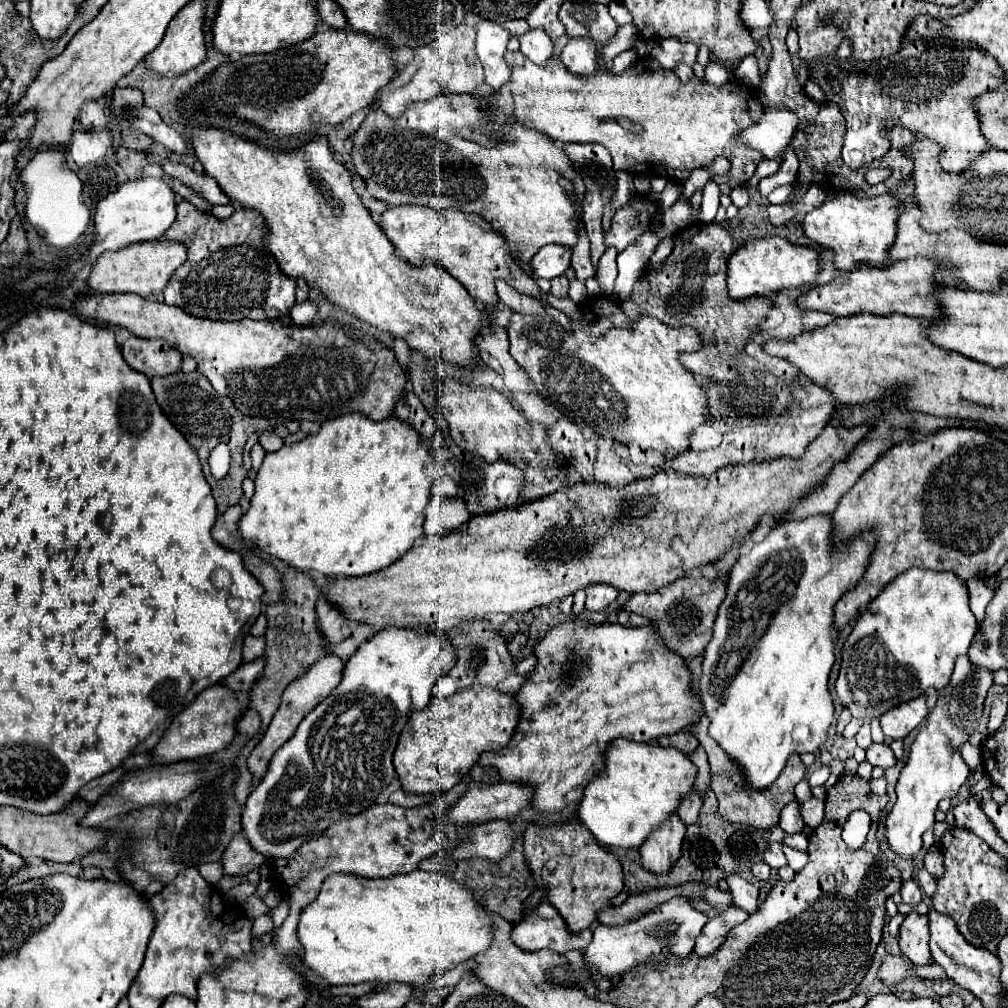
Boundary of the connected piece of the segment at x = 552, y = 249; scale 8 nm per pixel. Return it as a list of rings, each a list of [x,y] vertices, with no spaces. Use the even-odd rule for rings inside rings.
[[[558,244],[544,246],[530,262],[534,268],[534,276],[548,280],[562,276],[570,266],[570,256],[572,256],[572,248],[568,246],[558,246]]]

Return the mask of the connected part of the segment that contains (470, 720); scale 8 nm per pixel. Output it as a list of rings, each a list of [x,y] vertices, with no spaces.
[[[470,686],[448,698],[432,698],[424,710],[412,712],[394,750],[394,770],[408,794],[448,792],[466,778],[482,752],[504,748],[520,718],[512,696],[486,686]]]

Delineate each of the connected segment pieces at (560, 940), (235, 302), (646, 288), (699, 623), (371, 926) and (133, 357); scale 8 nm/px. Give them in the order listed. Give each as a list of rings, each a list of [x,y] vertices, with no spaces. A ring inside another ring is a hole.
[[[542,902],[534,914],[526,916],[518,926],[514,926],[514,942],[522,946],[522,950],[558,950],[558,954],[564,954],[574,948],[586,948],[592,942],[592,930],[580,930],[570,932],[564,918],[558,914],[558,910]]]
[[[188,200],[178,202],[174,226],[164,234],[168,240],[184,242],[188,260],[174,272],[164,302],[178,306],[196,318],[210,320],[278,320],[292,324],[290,308],[294,306],[296,282],[280,272],[276,258],[264,244],[266,224],[258,210],[242,208],[226,220],[196,210]]]
[[[696,224],[676,234],[676,246],[672,254],[664,260],[662,270],[648,268],[642,278],[636,282],[630,298],[620,302],[622,310],[630,320],[640,318],[642,314],[654,316],[668,326],[692,326],[698,328],[704,350],[694,354],[684,354],[682,364],[692,372],[700,374],[708,380],[720,380],[734,376],[734,356],[746,344],[746,338],[754,332],[766,312],[772,308],[772,302],[766,298],[748,298],[748,300],[732,300],[726,290],[726,262],[736,242],[730,232],[720,228],[718,224]],[[700,326],[708,326],[708,338]]]
[[[686,576],[678,578],[678,582],[662,586],[652,594],[634,594],[624,604],[624,608],[652,620],[658,626],[664,644],[688,660],[692,656],[702,654],[706,644],[710,642],[716,610],[722,604],[724,596],[726,596],[726,582]]]
[[[414,870],[390,878],[358,878],[332,874],[320,888],[318,898],[300,914],[298,938],[304,946],[304,966],[320,974],[334,986],[362,982],[402,982],[416,988],[426,984],[440,972],[452,970],[460,962],[474,958],[492,944],[494,924],[486,906],[474,898],[474,892],[444,874]]]
[[[132,336],[122,344],[124,360],[138,372],[152,376],[168,376],[180,370],[182,354],[176,348],[170,348],[162,340],[146,340]]]

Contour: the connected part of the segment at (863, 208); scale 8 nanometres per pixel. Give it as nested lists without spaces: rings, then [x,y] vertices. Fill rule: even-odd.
[[[838,194],[806,214],[802,222],[804,236],[808,236],[818,246],[834,252],[834,268],[842,272],[854,270],[858,262],[872,262],[872,266],[886,266],[886,254],[896,234],[894,226],[894,218],[898,218],[896,206],[898,200],[892,198],[890,194],[864,200],[856,198],[854,194]]]

